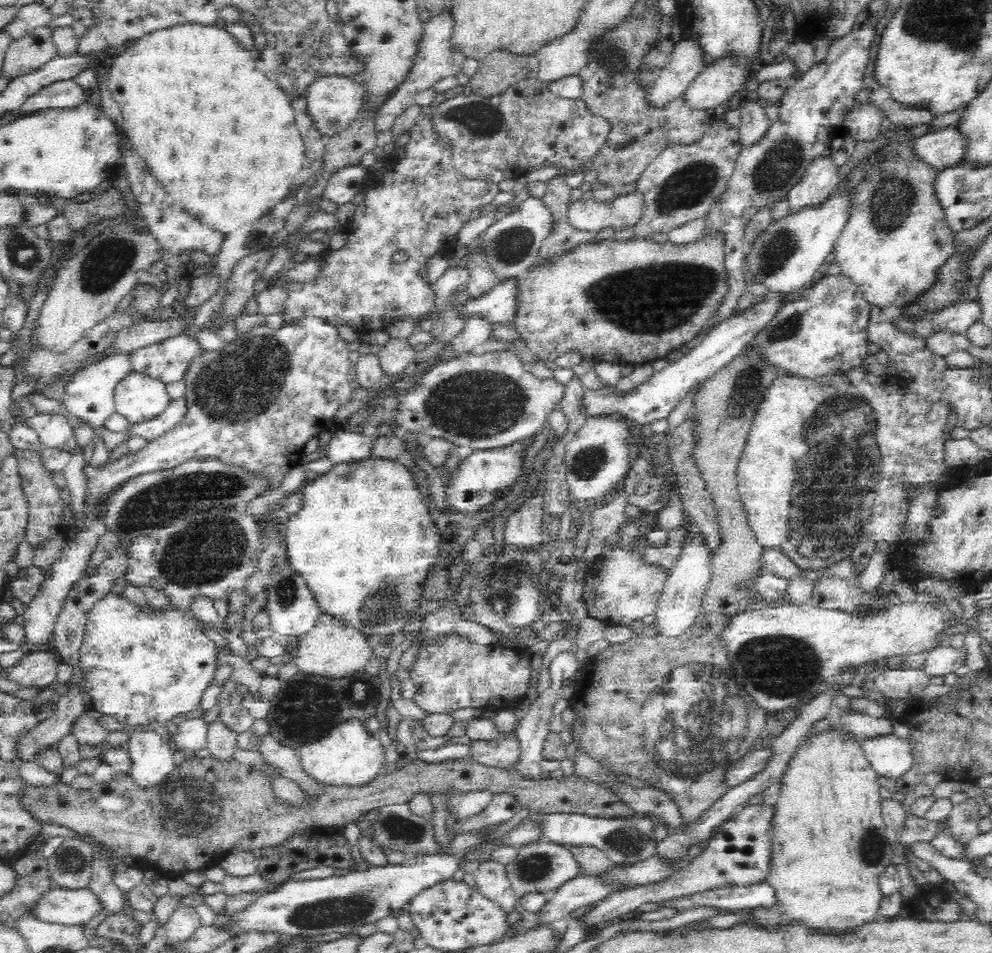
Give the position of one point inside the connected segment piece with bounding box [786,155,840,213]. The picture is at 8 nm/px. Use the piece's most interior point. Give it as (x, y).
(821, 175)

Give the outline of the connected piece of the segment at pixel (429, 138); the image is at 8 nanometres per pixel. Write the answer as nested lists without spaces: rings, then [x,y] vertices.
[[[430,113],[423,115],[422,118],[418,118],[408,129],[408,134],[410,134],[410,140],[408,140],[408,144],[405,145],[404,158],[402,158],[400,162],[397,161],[396,164],[392,164],[392,168],[383,176],[383,180],[378,186],[374,186],[374,188],[370,188],[365,192],[364,201],[356,207],[354,217],[351,219],[352,226],[350,226],[350,233],[348,233],[346,243],[343,247],[335,251],[328,250],[325,253],[323,259],[320,261],[320,269],[322,269],[322,272],[318,274],[318,278],[316,278],[314,282],[308,282],[306,284],[300,282],[286,282],[284,284],[284,287],[288,289],[288,302],[286,302],[284,311],[281,313],[284,324],[291,323],[293,320],[298,320],[299,318],[312,316],[323,318],[334,326],[352,326],[359,332],[364,332],[372,331],[376,327],[381,328],[388,324],[394,324],[395,322],[404,320],[404,318],[409,318],[411,322],[419,322],[419,319],[422,318],[424,314],[428,314],[428,312],[434,308],[435,296],[432,292],[431,285],[426,279],[418,275],[418,271],[424,268],[426,262],[432,260],[436,254],[444,253],[447,257],[452,257],[459,253],[457,244],[458,232],[460,232],[462,226],[468,222],[468,218],[470,218],[472,212],[482,210],[487,204],[492,202],[494,196],[500,192],[500,188],[498,188],[498,184],[466,179],[459,172],[456,172],[452,160],[452,141],[448,139],[447,136],[436,131],[435,120],[432,119]]]

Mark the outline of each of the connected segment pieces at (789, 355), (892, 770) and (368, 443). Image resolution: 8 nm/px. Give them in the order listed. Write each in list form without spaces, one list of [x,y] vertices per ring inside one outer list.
[[[819,275],[814,282],[806,286],[784,308],[768,321],[766,326],[756,334],[752,344],[759,345],[771,364],[784,373],[800,377],[820,377],[828,373],[842,373],[850,368],[864,364],[868,354],[867,326],[872,305],[863,297],[862,291],[846,275]]]
[[[894,733],[872,737],[859,744],[866,760],[878,776],[897,779],[912,764],[912,751],[909,742]]]
[[[336,431],[332,434],[328,444],[327,456],[336,464],[364,464],[372,460],[372,448],[376,442],[377,434],[370,431],[359,433],[349,431]]]

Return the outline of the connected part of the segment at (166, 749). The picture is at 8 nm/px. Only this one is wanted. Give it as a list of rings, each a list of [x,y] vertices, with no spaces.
[[[132,730],[126,734],[128,744],[124,745],[131,760],[132,779],[141,787],[160,784],[167,776],[170,776],[174,765],[173,747],[171,747],[171,735],[161,730]]]

